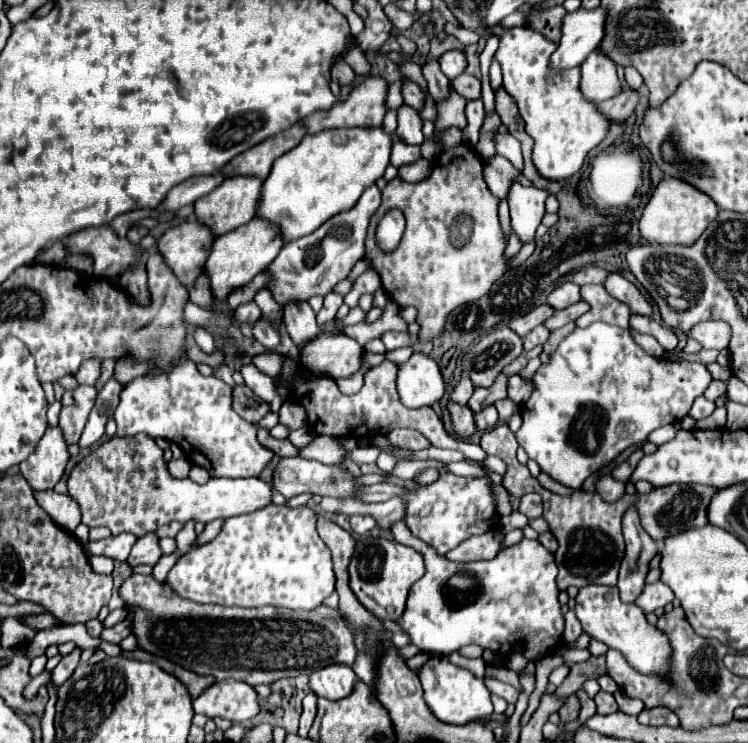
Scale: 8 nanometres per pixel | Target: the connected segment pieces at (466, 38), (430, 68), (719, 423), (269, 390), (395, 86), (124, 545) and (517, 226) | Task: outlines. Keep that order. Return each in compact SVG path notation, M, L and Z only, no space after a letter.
M451 23L445 24L444 31L447 31L447 34L456 37L464 46L476 44L480 39L480 36L477 33L462 27L459 28Z
M427 61L427 65L423 67L423 75L427 79L427 87L429 87L429 95L433 97L435 103L441 103L449 97L449 79L439 71L439 63L437 61Z
M719 405L709 417L697 421L697 423L695 423L695 429L711 429L711 431L723 429L723 427L725 427L725 419L727 419L727 411L725 411L723 405Z
M247 363L241 367L241 375L245 379L245 385L257 395L261 397L265 403L269 403L271 411L277 413L279 407L285 403L285 397L281 397L277 393L277 387L273 383L273 377L267 377L265 373L261 373L253 363Z
M399 79L399 81L395 81L395 83L389 85L389 109L397 109L399 105L403 105L401 85L403 85L403 79Z
M119 533L119 535L109 537L109 539L87 543L87 547L92 555L105 555L105 557L111 557L115 561L125 563L135 541L137 541L137 537L133 533Z
M513 183L509 187L509 207L511 207L511 227L519 241L525 245L535 241L535 231L545 215L545 199L549 191L537 187L523 187Z

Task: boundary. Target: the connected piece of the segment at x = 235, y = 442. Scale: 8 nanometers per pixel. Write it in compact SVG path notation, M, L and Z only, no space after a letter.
M181 359L173 363L167 373L155 375L155 377L137 377L131 383L127 383L121 391L121 403L115 413L117 421L117 435L137 435L137 433L149 433L151 437L161 437L181 445L183 453L197 465L205 467L211 477L248 478L258 477L263 467L271 461L273 453L269 449L263 449L257 441L255 425L247 423L245 419L237 417L231 409L231 387L215 377L203 377L195 363L191 359Z

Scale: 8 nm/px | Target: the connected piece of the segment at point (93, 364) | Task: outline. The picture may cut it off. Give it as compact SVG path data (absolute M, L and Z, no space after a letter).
M89 359L89 361L85 361L79 367L79 371L75 373L77 381L85 383L85 385L95 385L99 375L101 375L101 359Z

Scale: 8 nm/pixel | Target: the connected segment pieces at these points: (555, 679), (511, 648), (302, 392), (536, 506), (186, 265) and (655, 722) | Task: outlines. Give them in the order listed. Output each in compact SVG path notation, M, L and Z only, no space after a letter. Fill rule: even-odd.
M564 662L563 665L554 669L549 676L549 682L554 684L556 687L561 685L561 683L564 681L570 671L569 667L570 666Z
M404 520L396 522L392 529L399 543L417 549L425 559L425 575L411 587L405 611L395 621L409 635L411 645L437 655L449 655L469 643L493 649L499 657L515 651L529 659L535 655L545 657L547 649L553 653L557 641L563 637L563 615L555 583L557 565L553 553L537 539L521 539L513 547L501 549L497 557L489 561L455 563L415 537ZM457 573L463 575L459 579L469 579L467 593L455 591L457 581L453 579Z
M285 355L283 367L279 371L279 377L283 381L289 381L289 377L297 377L297 379L293 379L291 393L293 393L293 399L305 407L307 425L315 431L315 435L355 437L359 427L363 425L363 437L371 437L371 433L373 435L387 433L393 427L411 427L411 429L419 431L421 435L425 435L433 447L455 449L455 451L461 451L467 459L475 459L475 461L483 461L487 457L485 453L481 453L479 445L447 435L439 415L431 407L419 407L419 409L403 407L399 397L397 397L395 375L397 375L397 365L391 361L383 361L381 365L373 367L365 373L365 383L363 383L359 393L343 395L335 383L335 379L317 377L317 375L303 375L299 369L299 363L295 359L291 359L289 355Z
M529 493L529 495L521 497L517 511L519 511L519 513L523 513L529 521L531 521L531 519L535 519L535 517L541 517L541 513L543 513L541 497L539 497L537 493Z
M183 221L181 225L165 231L157 243L157 249L165 255L179 281L185 287L191 287L205 269L213 241L215 237L205 225L197 221Z
M653 707L649 711L645 709L639 713L639 723L651 725L651 727L661 727L661 725L679 727L679 717L669 707Z

